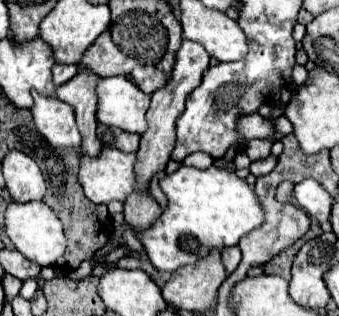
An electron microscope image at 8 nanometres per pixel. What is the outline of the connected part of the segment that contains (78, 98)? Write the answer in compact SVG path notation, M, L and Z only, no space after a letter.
M80 68L80 72L66 84L58 86L56 96L60 100L64 100L66 104L70 104L76 112L76 122L82 134L82 152L88 156L96 156L98 150L102 148L102 144L96 138L96 88L98 76L94 76L92 72Z

